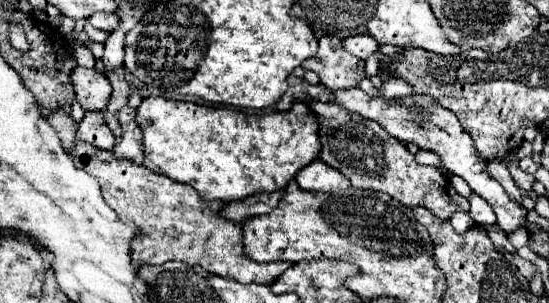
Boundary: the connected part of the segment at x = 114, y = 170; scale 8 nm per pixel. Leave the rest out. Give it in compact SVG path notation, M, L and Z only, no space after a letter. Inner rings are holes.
M79 142L67 152L75 164L91 176L105 182L103 192L107 204L117 212L121 220L137 224L139 234L131 240L133 262L163 264L169 260L181 260L189 266L203 266L207 272L237 280L243 284L271 284L291 262L257 264L243 254L241 224L229 222L219 216L223 202L205 202L189 184L179 184L163 174L153 174L145 166L137 166L131 160L119 160L111 150L99 150L91 144Z

